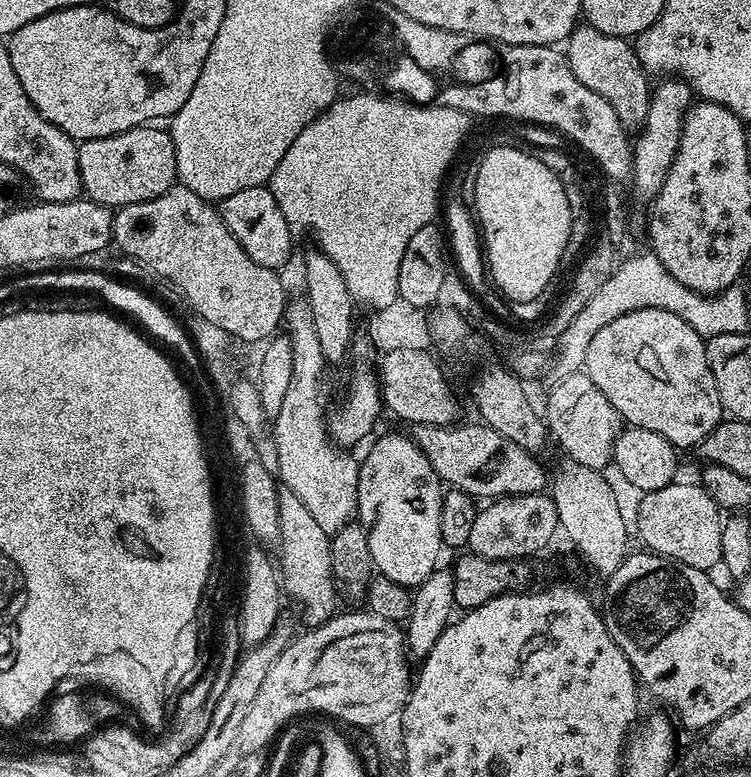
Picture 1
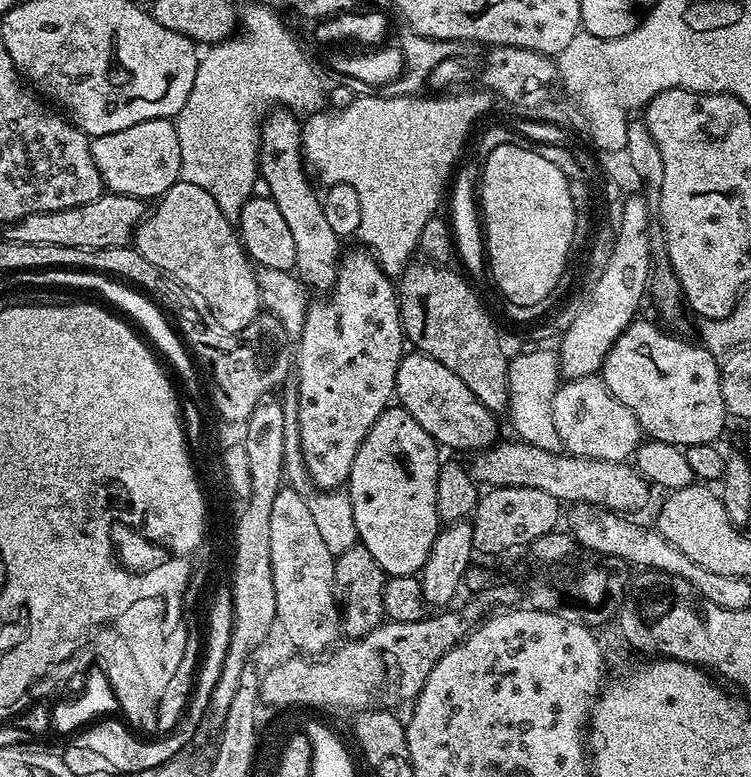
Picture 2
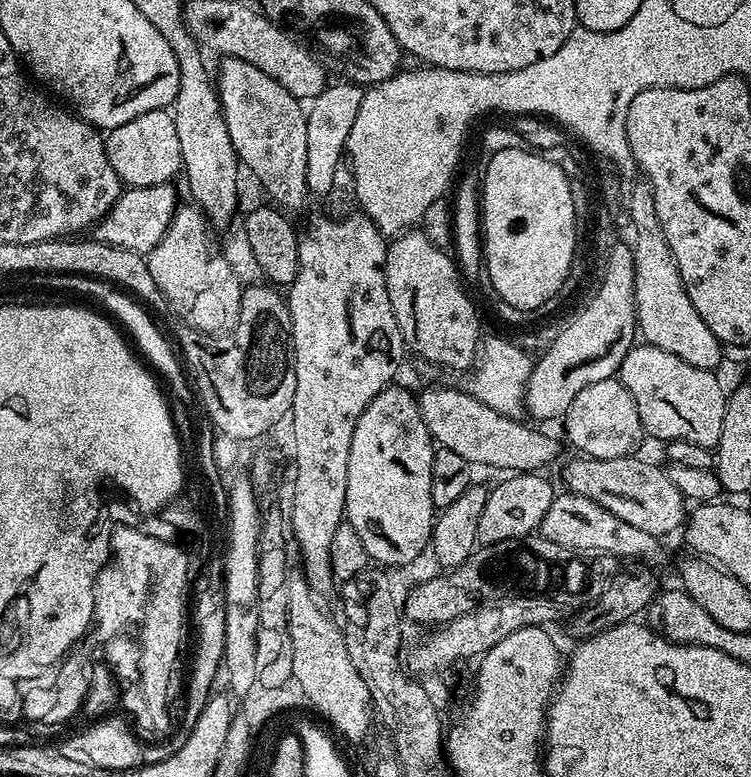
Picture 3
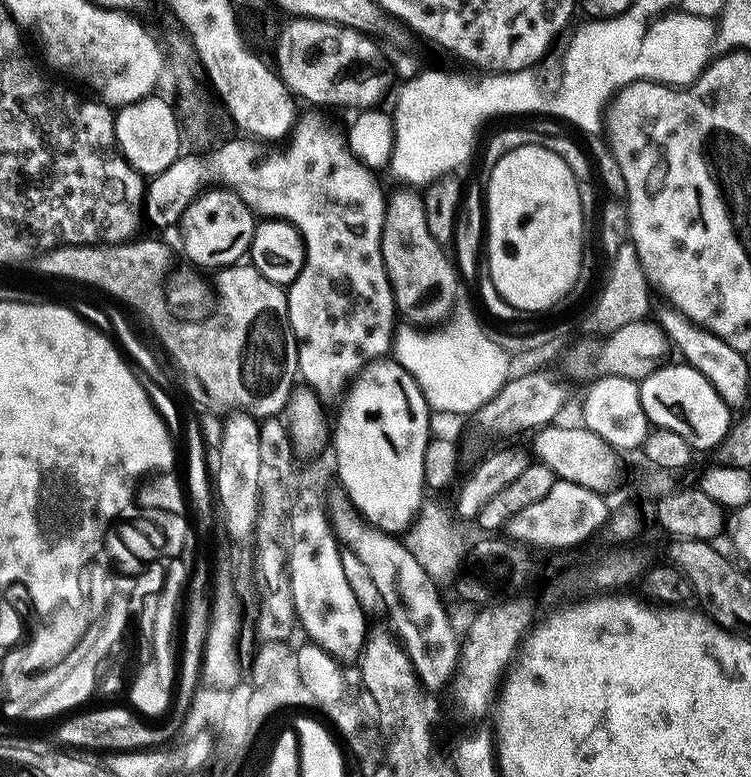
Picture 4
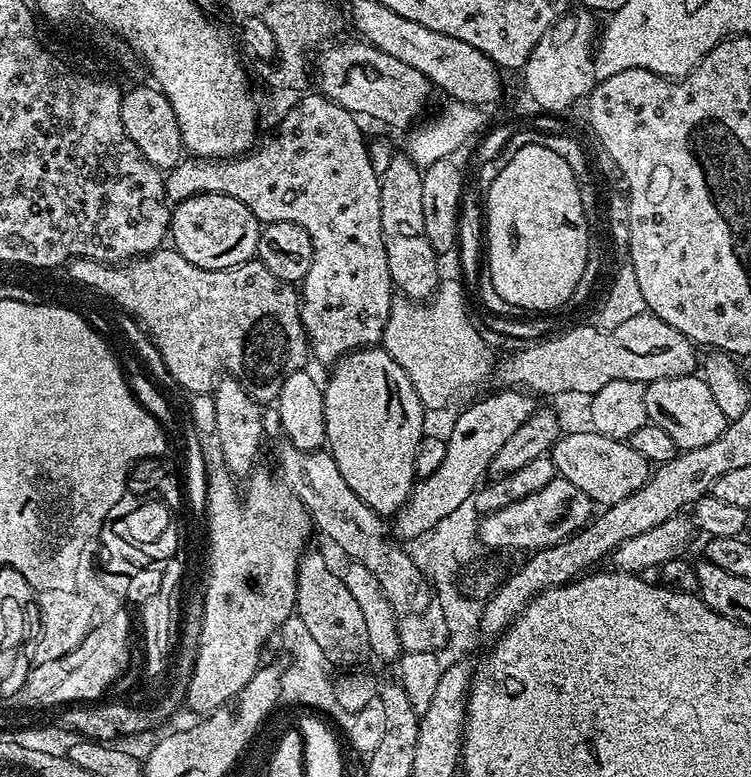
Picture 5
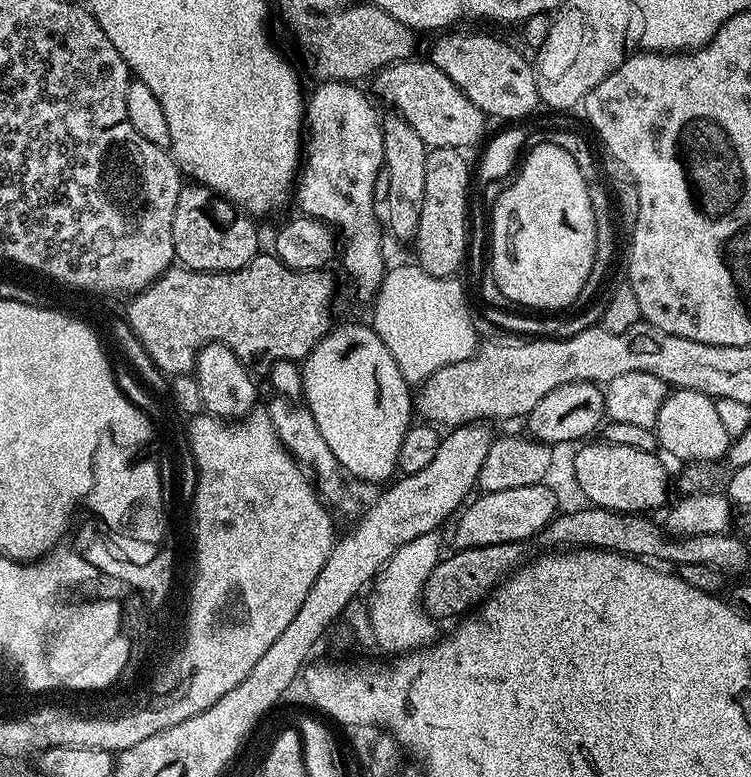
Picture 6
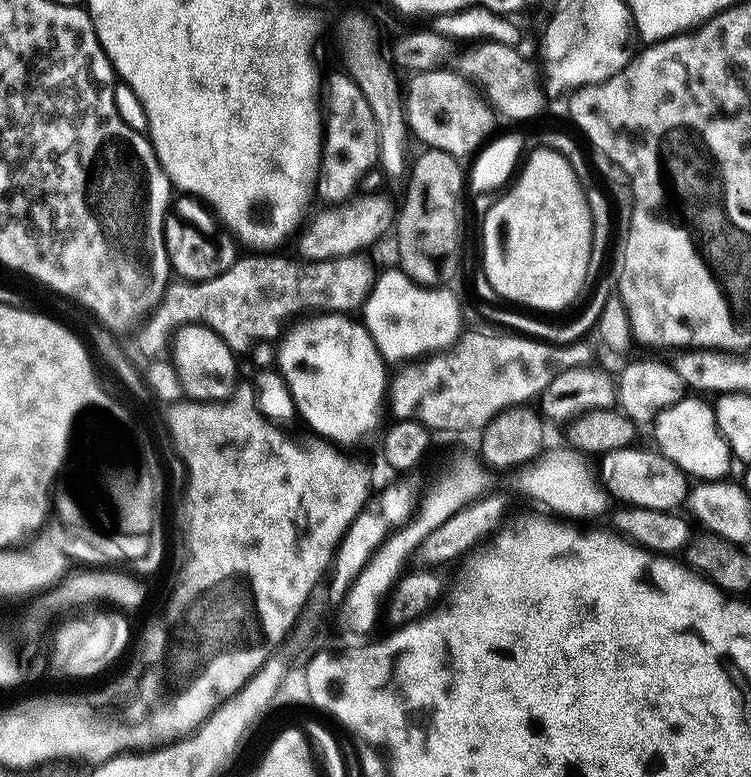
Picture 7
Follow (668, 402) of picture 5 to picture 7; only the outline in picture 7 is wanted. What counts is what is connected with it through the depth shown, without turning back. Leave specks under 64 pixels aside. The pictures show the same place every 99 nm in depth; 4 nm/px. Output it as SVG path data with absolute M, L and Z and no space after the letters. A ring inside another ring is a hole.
M692 394L685 395L684 399L662 410L656 416L650 431L656 435L655 447L658 451L666 458L670 458L670 462L678 465L685 476L700 482L723 480L729 475L728 471L734 467L732 451L726 438L722 438L718 430L715 407L704 400L707 399L697 398Z

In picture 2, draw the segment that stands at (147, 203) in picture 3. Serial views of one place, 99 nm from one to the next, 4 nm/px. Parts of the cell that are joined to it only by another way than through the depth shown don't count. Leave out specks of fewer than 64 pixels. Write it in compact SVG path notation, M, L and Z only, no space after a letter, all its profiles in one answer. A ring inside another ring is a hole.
M102 194L94 202L70 210L43 212L27 216L25 220L11 225L6 236L9 240L30 242L34 246L70 246L71 248L109 248L131 245L136 227L146 215L145 201L137 196Z

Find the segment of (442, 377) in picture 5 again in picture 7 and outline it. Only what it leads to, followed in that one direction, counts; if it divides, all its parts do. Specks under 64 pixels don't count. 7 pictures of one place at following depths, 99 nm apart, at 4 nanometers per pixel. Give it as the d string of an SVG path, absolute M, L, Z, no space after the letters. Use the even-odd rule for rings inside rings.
M392 266L392 269L386 271L383 269L377 275L371 294L364 302L362 323L374 338L375 345L378 346L379 352L387 363L416 360L430 353L447 349L459 339L462 332L460 304L457 298L446 289L442 286L416 284L396 266Z

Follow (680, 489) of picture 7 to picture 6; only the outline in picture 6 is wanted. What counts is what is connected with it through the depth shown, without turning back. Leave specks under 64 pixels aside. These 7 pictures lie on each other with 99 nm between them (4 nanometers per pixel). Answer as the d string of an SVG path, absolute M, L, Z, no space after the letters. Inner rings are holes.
M584 442L577 447L581 448L572 460L572 472L589 505L615 512L648 514L651 513L651 508L663 509L669 503L668 472L656 452L607 442L588 443L592 442Z

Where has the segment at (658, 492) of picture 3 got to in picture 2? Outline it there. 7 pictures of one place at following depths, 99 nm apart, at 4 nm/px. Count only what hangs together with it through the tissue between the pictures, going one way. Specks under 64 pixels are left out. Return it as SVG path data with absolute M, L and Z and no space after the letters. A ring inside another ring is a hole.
M497 442L491 448L477 451L471 457L470 471L473 480L484 486L530 486L530 490L543 490L554 498L572 506L595 506L617 514L636 514L648 504L650 485L631 463L619 460L590 460L585 456L561 454L550 450L538 450L523 442L503 444Z

